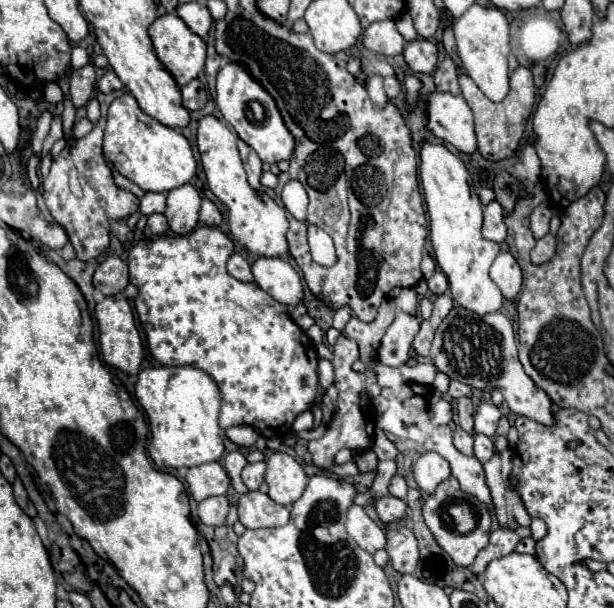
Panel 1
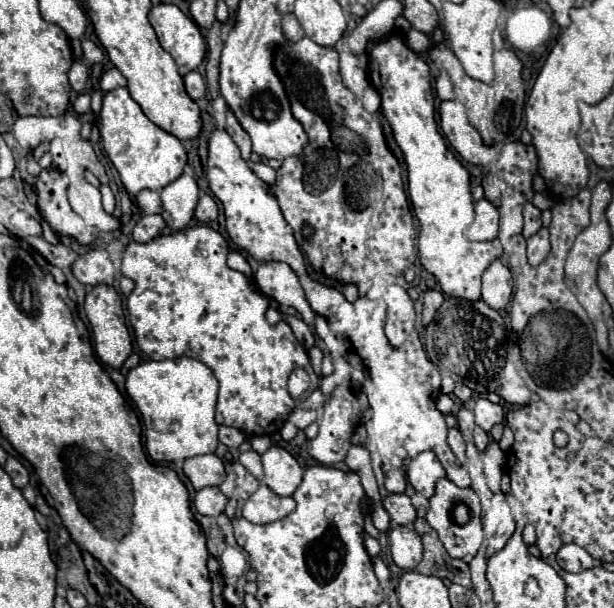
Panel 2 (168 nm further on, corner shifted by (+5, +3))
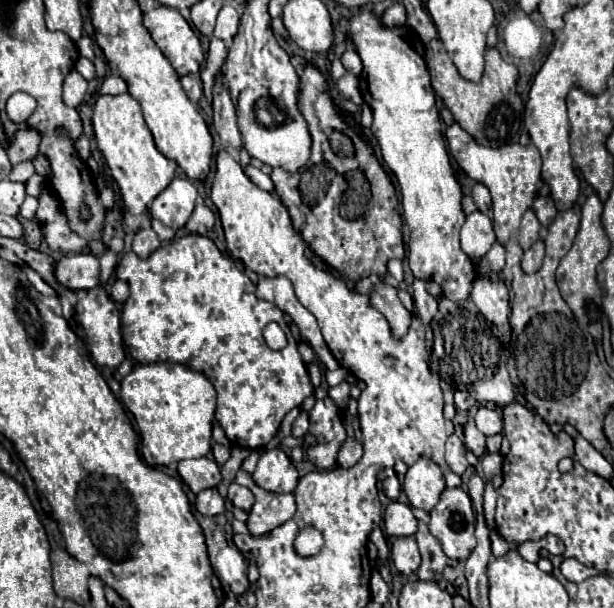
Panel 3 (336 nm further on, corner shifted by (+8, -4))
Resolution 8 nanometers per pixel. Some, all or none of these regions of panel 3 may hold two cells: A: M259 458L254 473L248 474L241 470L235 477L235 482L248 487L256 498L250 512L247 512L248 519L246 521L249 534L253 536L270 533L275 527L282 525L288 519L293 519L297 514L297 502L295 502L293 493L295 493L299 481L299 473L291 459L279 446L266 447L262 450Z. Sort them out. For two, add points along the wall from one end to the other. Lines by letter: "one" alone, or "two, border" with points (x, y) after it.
A: two, border (251, 474), (251, 478), (261, 488), (276, 493), (292, 493)

